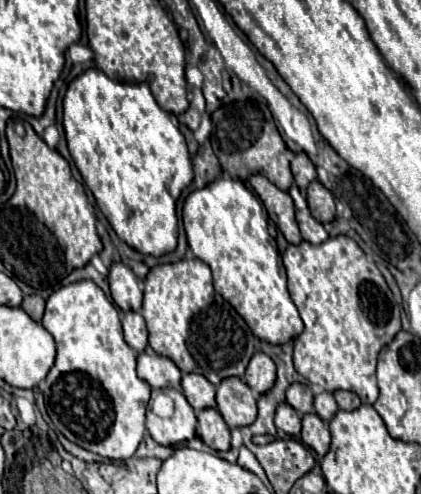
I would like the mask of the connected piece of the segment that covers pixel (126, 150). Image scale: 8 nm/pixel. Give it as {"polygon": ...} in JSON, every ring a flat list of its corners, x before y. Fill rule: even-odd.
{"polygon":[[86,69,70,85,62,101,64,107,64,133,68,151,90,187,100,211,116,235,132,249,160,257,176,249,178,217,176,201,186,185,190,185,194,173,184,135,178,129,176,117,158,107,148,85,128,85,108,79,100,69]]}

